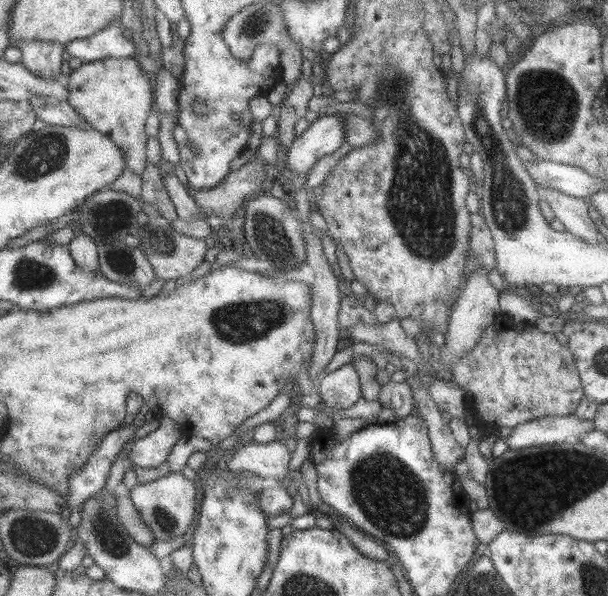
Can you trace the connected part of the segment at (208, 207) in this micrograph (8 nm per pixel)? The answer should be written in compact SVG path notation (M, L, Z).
M252 155L237 171L232 171L218 186L210 190L195 188L188 181L188 192L197 201L206 216L217 215L229 220L247 199L260 193L264 170L258 158Z

